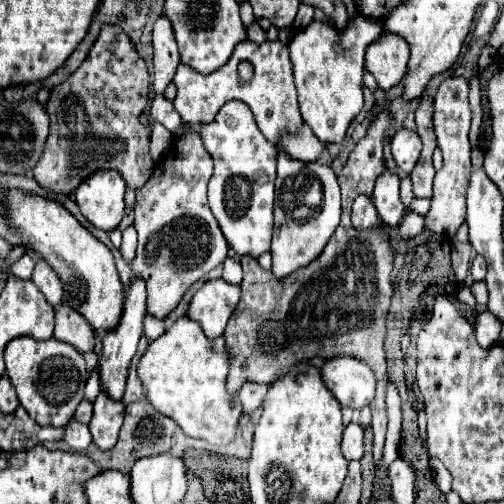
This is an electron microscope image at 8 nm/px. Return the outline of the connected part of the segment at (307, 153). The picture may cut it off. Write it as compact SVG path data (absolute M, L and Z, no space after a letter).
M304 125L300 133L296 135L284 135L284 151L300 161L318 161L318 157L322 155L322 151L326 149L324 143L320 143L316 139L316 135Z

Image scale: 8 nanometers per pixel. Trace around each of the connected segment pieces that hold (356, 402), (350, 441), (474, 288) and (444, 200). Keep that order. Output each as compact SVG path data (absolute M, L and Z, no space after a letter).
M338 355L322 367L324 383L342 407L368 407L376 393L376 375L366 363Z
M350 423L344 429L344 437L342 437L342 453L348 461L352 459L360 459L362 457L362 427L358 423Z
M474 281L470 285L470 291L472 291L472 295L474 295L474 299L478 303L486 303L488 301L488 289L486 289L486 283L484 281Z
M464 77L444 79L434 97L434 125L438 147L444 155L444 165L434 179L432 207L426 213L426 229L434 233L456 233L466 217L466 195L468 195L468 171L470 171L470 105L468 105L468 81Z

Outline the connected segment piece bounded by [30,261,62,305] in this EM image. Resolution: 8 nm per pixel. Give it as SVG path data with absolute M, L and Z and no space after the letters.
M38 261L32 273L32 283L36 283L36 287L44 293L46 301L50 305L58 305L62 299L62 287L58 281L58 275L50 269L50 265L46 261Z

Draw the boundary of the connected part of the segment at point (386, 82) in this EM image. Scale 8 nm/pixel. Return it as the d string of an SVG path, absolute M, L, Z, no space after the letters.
M384 31L366 47L366 69L374 75L382 91L392 89L408 71L410 45L398 33Z

